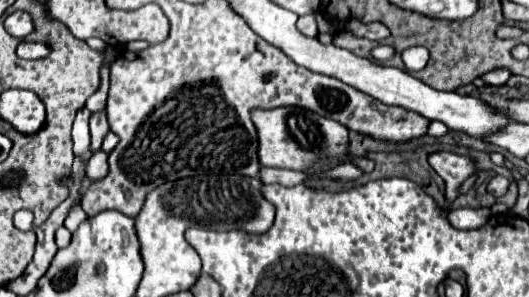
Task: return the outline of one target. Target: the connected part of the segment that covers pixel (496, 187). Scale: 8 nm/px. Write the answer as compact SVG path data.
M495 176L495 178L491 178L491 182L489 182L489 186L487 186L487 190L489 190L491 194L495 194L495 196L503 196L503 194L507 192L507 188L509 188L509 178L505 178L505 176Z

